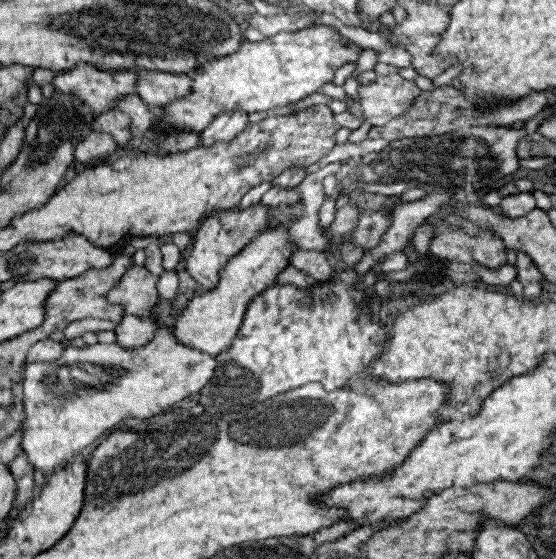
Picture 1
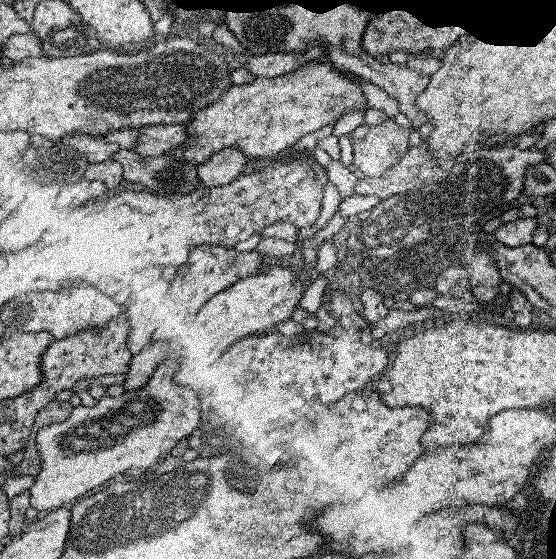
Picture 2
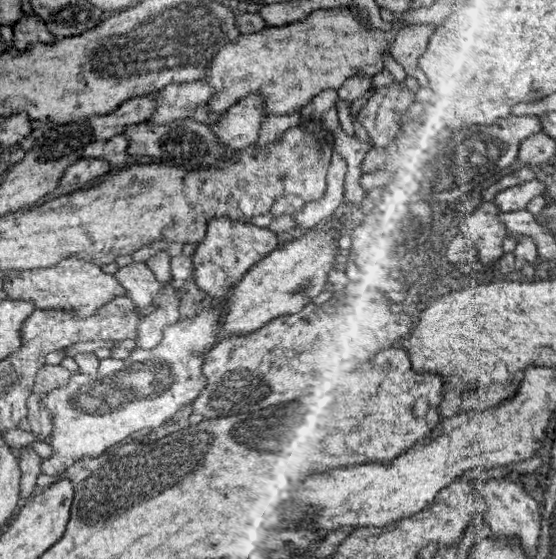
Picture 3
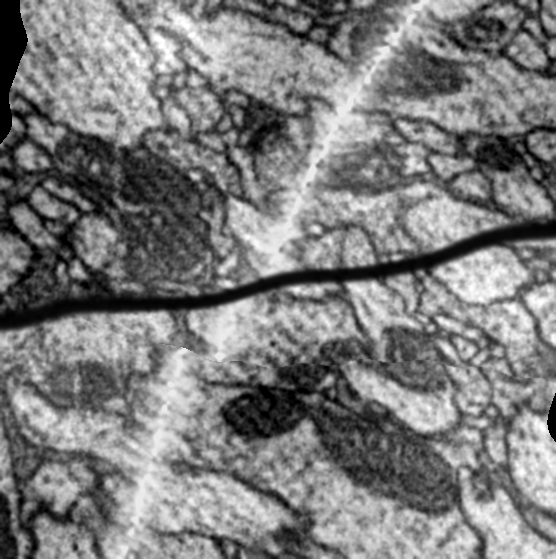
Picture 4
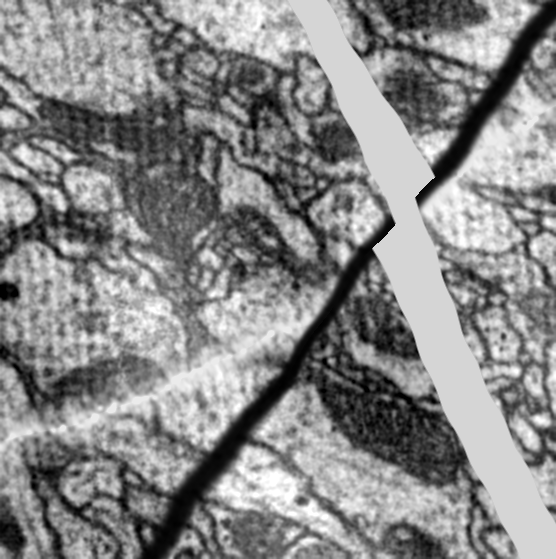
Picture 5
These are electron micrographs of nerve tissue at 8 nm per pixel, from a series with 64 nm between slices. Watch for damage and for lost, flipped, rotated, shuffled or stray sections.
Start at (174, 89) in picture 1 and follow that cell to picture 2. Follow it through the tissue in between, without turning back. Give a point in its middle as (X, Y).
(157, 141)

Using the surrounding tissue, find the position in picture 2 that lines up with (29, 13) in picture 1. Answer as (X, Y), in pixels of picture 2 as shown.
(28, 79)

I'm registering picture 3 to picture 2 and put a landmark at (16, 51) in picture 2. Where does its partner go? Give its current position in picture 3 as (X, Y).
(12, 32)

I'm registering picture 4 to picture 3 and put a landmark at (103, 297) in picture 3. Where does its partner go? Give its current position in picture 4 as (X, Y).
(452, 274)

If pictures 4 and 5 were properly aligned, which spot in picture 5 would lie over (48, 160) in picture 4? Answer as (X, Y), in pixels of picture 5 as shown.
(34, 121)

